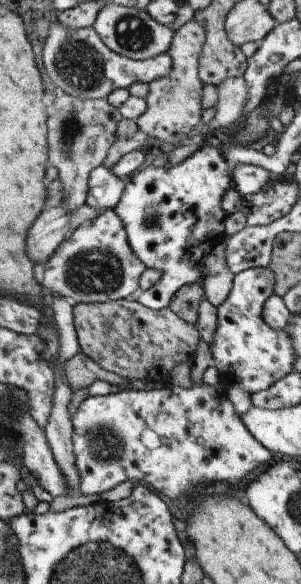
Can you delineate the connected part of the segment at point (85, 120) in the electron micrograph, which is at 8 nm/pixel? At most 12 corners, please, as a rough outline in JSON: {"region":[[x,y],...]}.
{"region":[[58,92],[48,164],[63,207],[87,202],[90,173],[123,116],[107,99]]}

